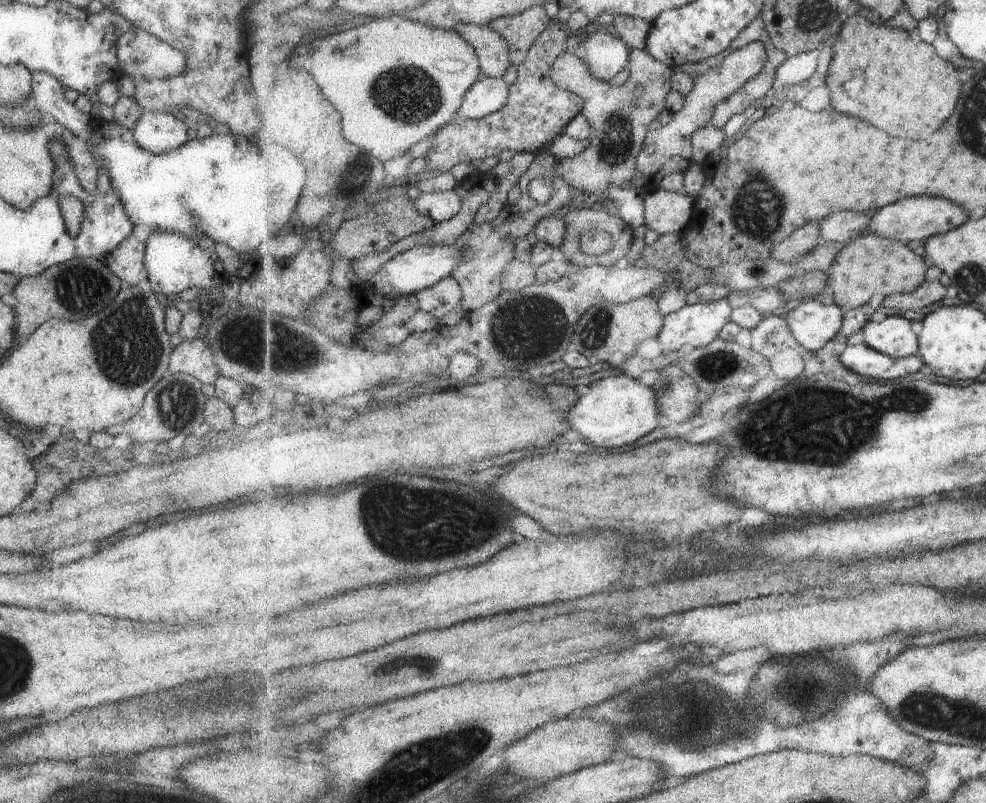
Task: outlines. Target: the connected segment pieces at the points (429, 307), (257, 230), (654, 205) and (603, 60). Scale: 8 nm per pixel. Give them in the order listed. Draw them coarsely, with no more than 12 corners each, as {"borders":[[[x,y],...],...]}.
{"borders":[[[449,277],[416,294],[418,308],[443,316],[461,307],[463,294]],[[91,117],[125,216],[278,251],[307,180],[275,142],[219,134],[165,154]],[[659,188],[643,200],[645,226],[682,234],[696,199]],[[604,28],[581,46],[598,79],[613,80],[630,66],[633,50]]]}

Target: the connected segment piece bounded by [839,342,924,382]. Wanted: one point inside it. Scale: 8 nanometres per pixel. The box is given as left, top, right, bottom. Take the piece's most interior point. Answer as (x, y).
(862, 359)

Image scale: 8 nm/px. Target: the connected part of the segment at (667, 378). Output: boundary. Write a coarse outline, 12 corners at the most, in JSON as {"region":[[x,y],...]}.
{"region":[[668,366],[652,387],[667,423],[707,419],[687,371]]}

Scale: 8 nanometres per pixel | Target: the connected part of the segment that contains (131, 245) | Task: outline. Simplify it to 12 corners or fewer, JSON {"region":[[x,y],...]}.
{"region":[[129,234],[103,262],[124,286],[147,277],[144,243]]}

